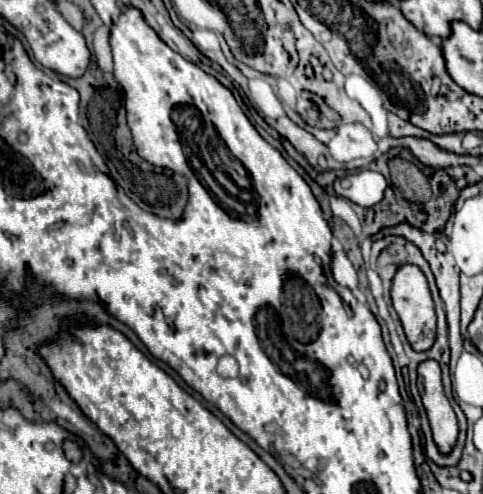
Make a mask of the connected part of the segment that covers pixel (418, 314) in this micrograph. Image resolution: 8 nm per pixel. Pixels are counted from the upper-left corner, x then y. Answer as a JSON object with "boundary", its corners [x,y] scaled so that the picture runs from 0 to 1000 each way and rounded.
{"boundary":[[[834,536],[822,549],[822,557],[814,565],[814,581],[810,581],[810,605],[814,605],[818,630],[830,646],[847,698],[859,711],[888,711],[892,694],[901,694],[901,626],[896,626],[896,605],[892,605],[888,581],[884,581],[884,565],[867,549],[867,540]]]}

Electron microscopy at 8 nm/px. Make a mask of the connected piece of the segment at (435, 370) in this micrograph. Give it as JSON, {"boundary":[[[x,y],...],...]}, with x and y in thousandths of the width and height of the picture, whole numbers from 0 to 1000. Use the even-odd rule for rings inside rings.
{"boundary":[[[884,727],[867,739],[863,783],[876,804],[876,824],[884,832],[888,856],[892,856],[896,893],[917,921],[930,921],[938,901],[946,897],[950,868],[946,868],[942,832],[917,796],[909,735]]]}

